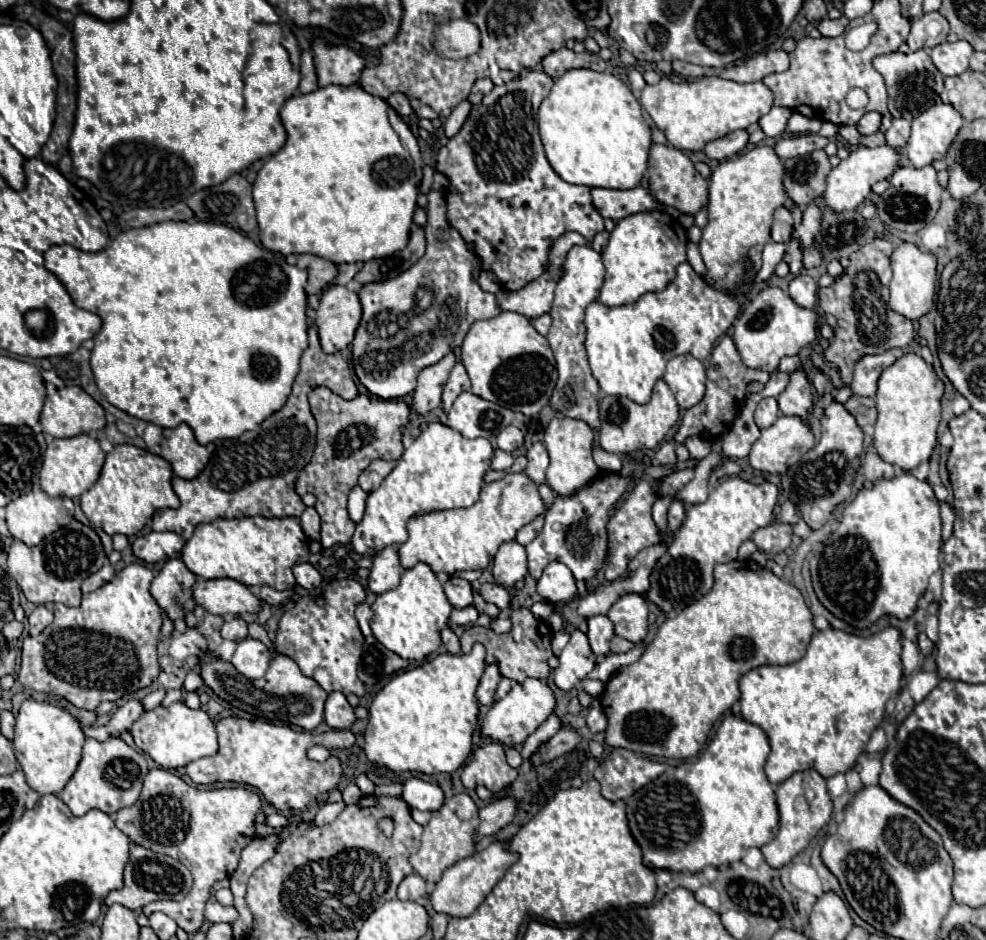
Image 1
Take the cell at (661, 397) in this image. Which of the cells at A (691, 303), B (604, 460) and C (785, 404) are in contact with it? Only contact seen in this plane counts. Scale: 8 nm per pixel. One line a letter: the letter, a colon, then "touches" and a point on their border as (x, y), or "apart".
A: touches (632, 399)
B: touches (605, 449)
C: apart

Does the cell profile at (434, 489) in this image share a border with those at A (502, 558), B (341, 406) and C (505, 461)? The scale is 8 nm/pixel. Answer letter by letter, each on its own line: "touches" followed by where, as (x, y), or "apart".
A: apart
B: touches (352, 534)
C: touches (492, 457)

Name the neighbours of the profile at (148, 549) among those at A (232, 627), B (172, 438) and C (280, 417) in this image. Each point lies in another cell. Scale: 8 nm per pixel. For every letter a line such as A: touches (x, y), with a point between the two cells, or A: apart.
A: apart
B: apart
C: touches (168, 531)

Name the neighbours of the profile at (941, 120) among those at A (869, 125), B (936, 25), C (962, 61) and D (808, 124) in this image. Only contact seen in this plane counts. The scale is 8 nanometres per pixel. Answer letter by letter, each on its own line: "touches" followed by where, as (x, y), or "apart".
A: apart
B: apart
C: apart
D: apart

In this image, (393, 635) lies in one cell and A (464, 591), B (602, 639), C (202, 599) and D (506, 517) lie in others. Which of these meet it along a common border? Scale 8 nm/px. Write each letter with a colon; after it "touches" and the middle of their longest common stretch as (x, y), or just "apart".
A: touches (446, 596)
B: apart
C: apart
D: touches (426, 565)

